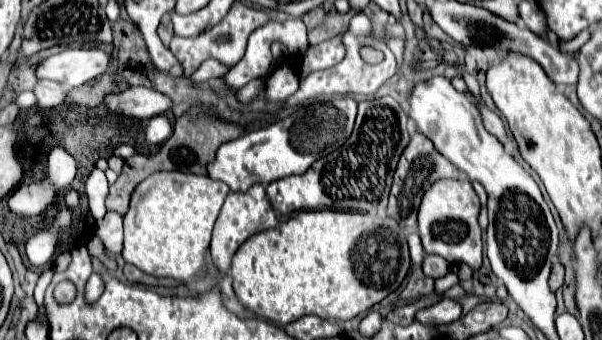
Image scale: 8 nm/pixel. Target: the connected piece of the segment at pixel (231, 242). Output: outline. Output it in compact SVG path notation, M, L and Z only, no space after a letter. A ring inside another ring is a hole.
M252 185L248 191L244 193L228 193L224 205L222 205L222 211L216 219L216 225L214 225L214 233L212 233L212 259L216 263L216 267L222 271L222 273L228 273L230 271L230 261L232 261L232 255L236 253L236 249L248 239L252 237L254 233L260 233L260 231L266 231L266 229L272 229L276 227L278 219L276 219L276 213L266 197L266 191L262 185Z

